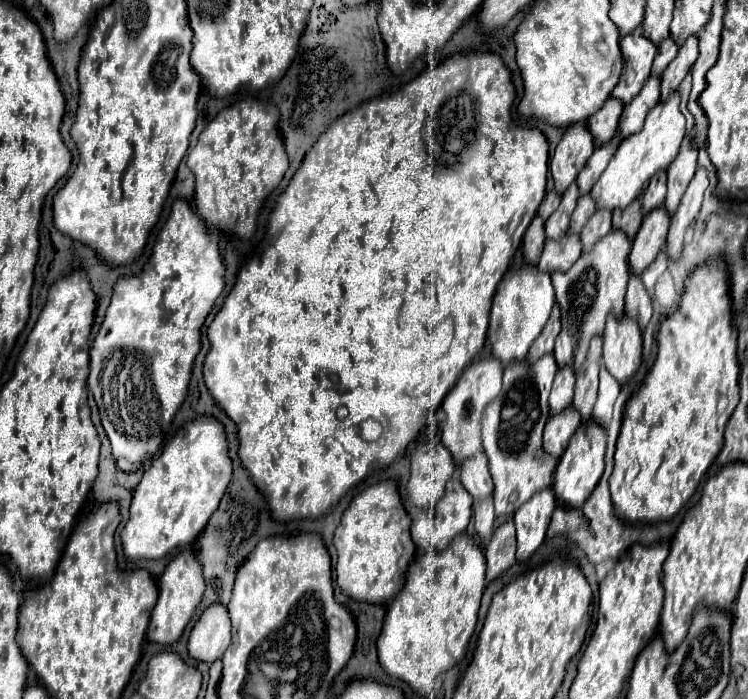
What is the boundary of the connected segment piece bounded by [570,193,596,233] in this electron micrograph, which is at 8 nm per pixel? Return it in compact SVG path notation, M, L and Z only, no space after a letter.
M586 193L578 199L578 205L576 205L576 211L572 213L572 219L570 219L570 231L572 233L580 233L580 229L584 227L584 223L590 219L590 215L596 211L594 207L594 201L592 197Z

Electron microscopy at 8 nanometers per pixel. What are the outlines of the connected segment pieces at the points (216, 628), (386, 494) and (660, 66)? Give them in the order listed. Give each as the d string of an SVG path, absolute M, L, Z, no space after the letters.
M212 603L210 607L204 609L204 613L200 615L190 633L188 639L190 655L198 661L212 663L216 659L222 659L228 645L230 645L228 607L224 603Z
M392 479L368 487L350 501L334 533L334 547L338 551L336 585L348 597L382 605L402 589L404 573L414 557L414 543L410 539L410 515Z
M672 37L664 39L660 45L658 45L658 55L656 55L656 61L652 65L652 71L656 71L656 75L662 75L662 71L668 67L668 63L676 57L678 53L678 45L672 41Z

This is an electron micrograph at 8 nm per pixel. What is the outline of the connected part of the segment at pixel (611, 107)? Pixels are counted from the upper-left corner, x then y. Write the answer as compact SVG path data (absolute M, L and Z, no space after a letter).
M608 97L602 109L588 119L588 127L592 129L592 135L596 137L596 145L610 141L612 135L618 131L618 119L620 119L622 107L624 105L618 99Z

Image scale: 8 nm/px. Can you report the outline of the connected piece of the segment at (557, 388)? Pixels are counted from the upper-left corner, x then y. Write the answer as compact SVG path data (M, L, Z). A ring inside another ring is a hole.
M560 367L554 385L550 391L550 413L558 413L560 409L566 409L572 403L574 395L574 371L572 367Z

